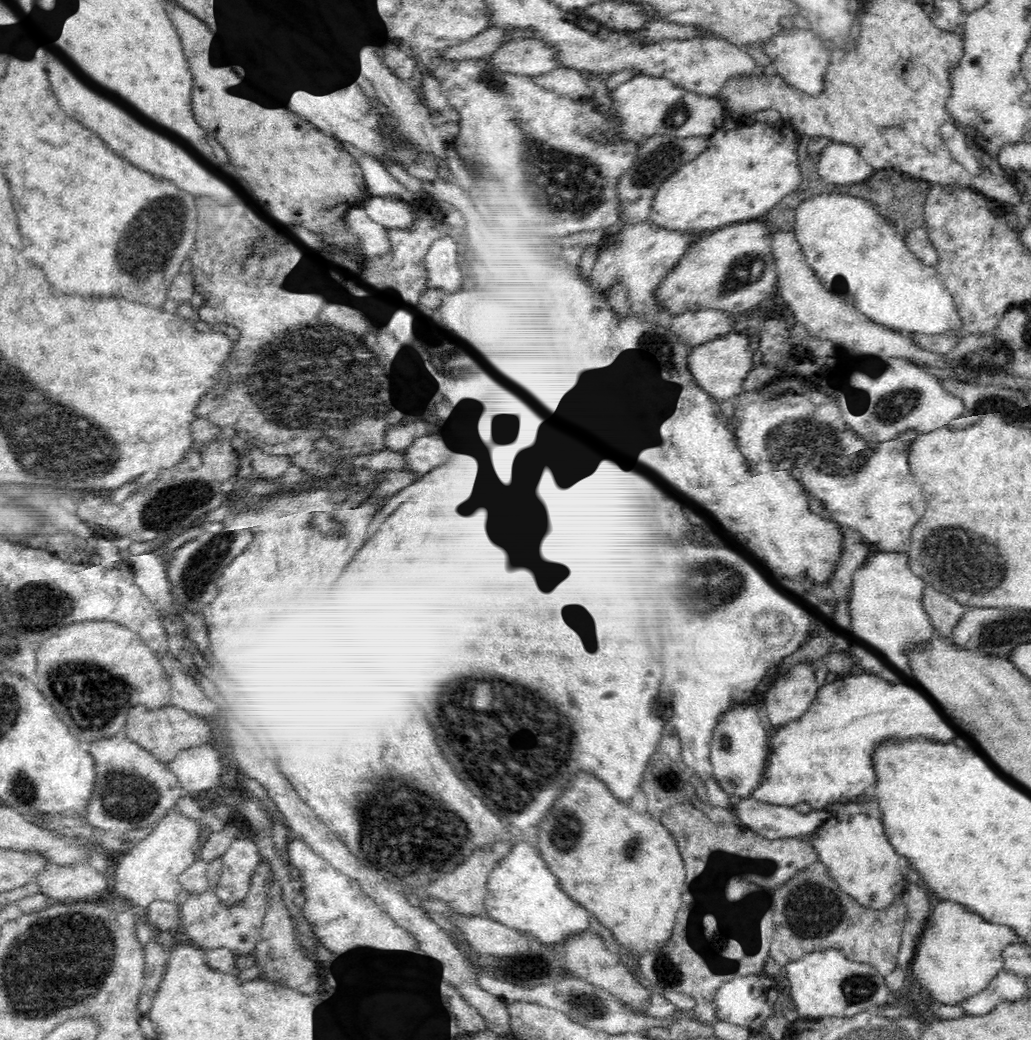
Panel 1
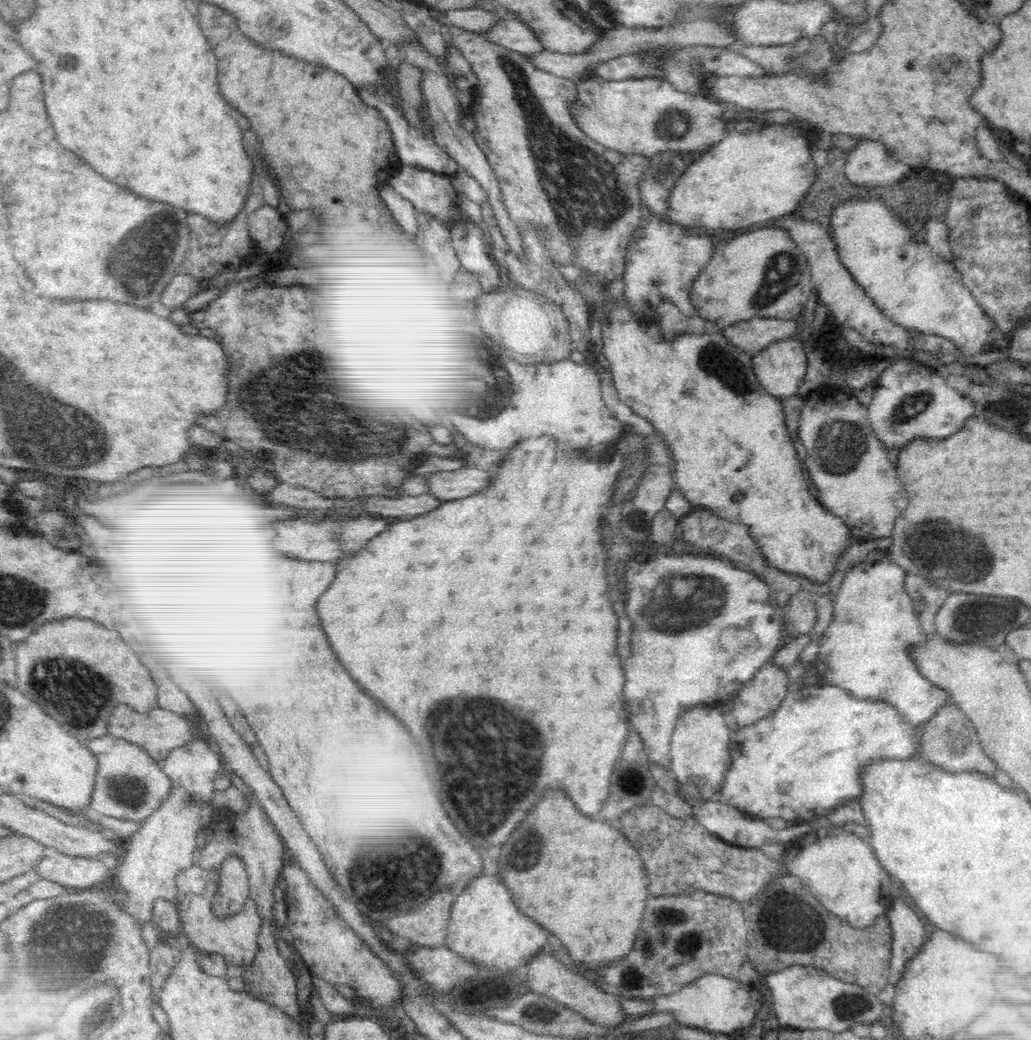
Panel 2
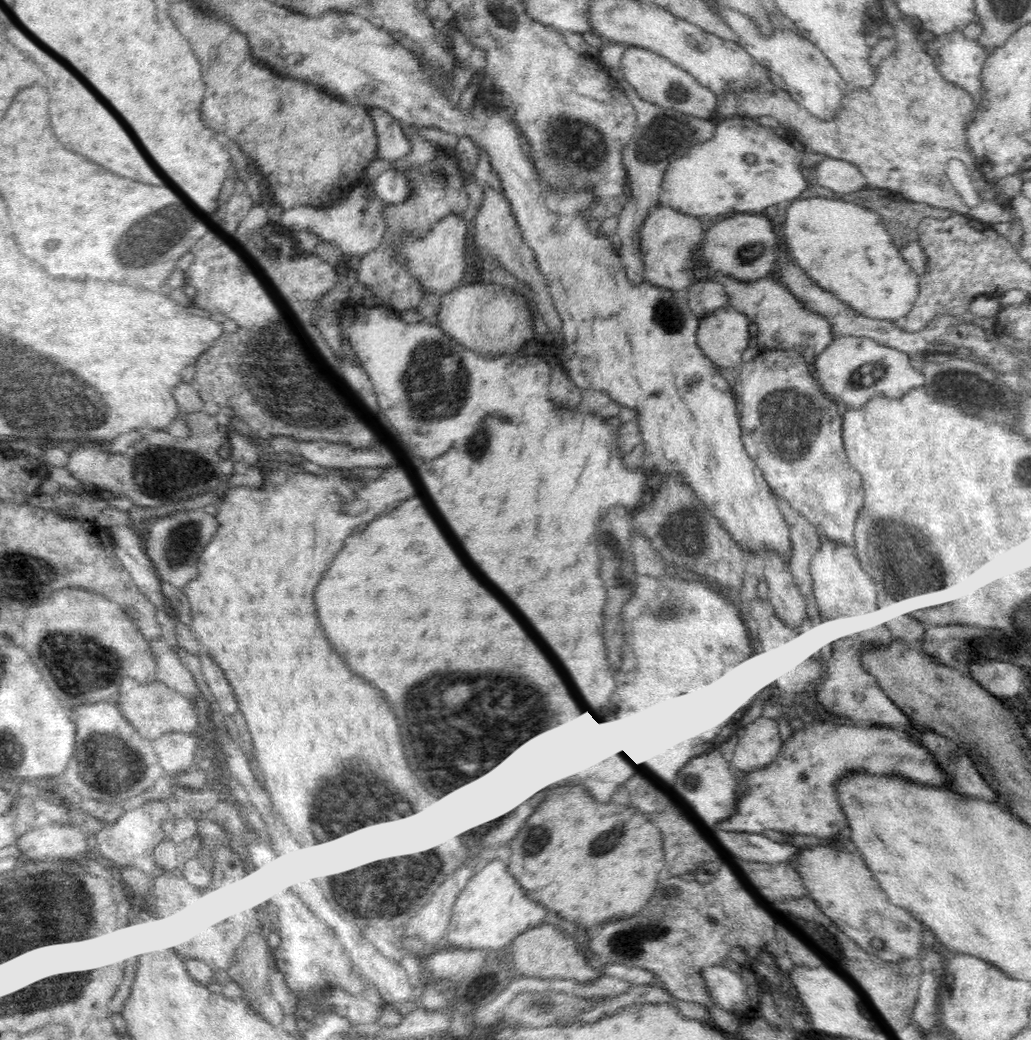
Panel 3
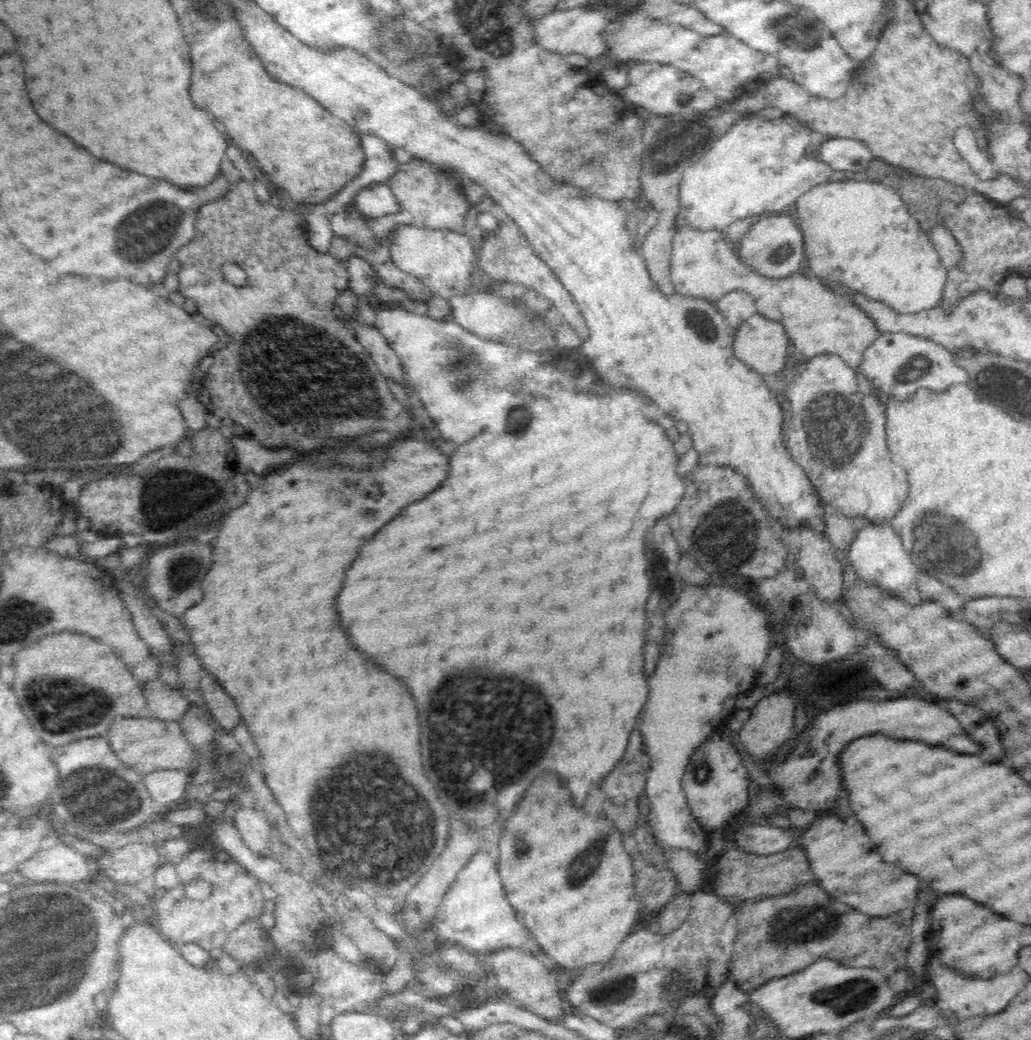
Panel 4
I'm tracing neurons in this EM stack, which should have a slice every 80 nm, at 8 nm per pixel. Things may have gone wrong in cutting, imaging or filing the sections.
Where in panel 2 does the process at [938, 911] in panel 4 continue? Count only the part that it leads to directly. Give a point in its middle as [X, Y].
[949, 985]

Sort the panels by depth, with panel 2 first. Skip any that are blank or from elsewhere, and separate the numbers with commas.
2, 1, 3, 4

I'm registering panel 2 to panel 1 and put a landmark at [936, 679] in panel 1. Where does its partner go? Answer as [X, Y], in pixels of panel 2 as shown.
[927, 662]

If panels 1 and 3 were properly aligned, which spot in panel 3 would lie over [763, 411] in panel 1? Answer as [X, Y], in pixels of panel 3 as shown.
[759, 382]

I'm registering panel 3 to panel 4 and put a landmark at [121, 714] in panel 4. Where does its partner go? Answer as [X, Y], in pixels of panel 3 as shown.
[134, 674]

